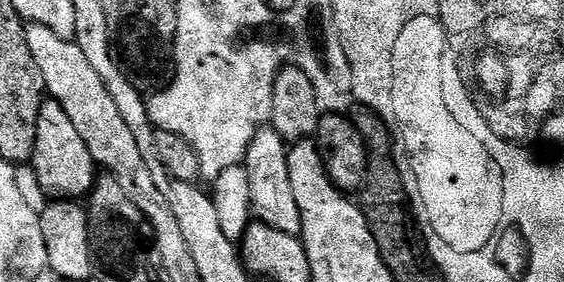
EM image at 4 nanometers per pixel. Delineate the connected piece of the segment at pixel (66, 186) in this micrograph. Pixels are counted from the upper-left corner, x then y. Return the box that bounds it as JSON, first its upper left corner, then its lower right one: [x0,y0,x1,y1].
[33,98,97,201]

